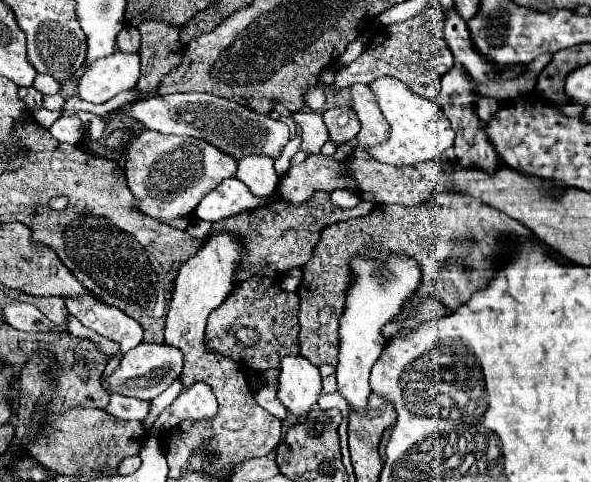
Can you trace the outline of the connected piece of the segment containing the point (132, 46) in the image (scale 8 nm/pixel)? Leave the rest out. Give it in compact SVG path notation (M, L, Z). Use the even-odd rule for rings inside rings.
M125 26L117 36L117 48L121 52L139 52L139 48L141 48L139 30L133 26Z

